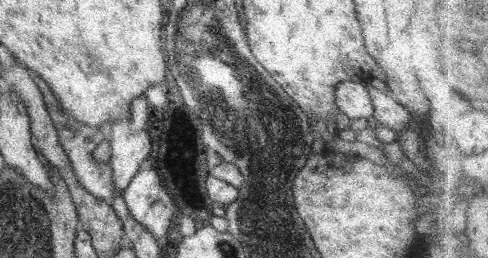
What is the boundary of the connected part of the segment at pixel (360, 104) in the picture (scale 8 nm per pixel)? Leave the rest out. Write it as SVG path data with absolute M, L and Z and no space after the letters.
M344 81L336 86L336 107L350 119L370 118L374 107L366 82Z

